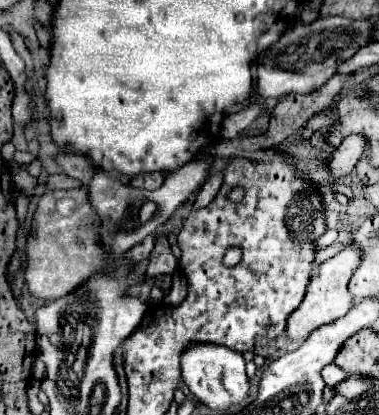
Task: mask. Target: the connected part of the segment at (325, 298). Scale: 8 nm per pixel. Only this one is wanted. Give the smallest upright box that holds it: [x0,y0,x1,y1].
[287,246,361,342]

